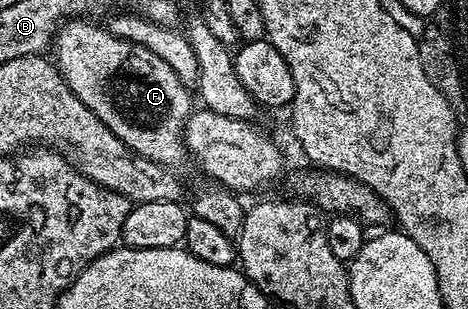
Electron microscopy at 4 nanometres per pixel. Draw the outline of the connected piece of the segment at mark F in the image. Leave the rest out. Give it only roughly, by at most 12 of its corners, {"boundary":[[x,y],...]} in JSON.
{"boundary":[[86,18],[53,59],[138,155],[177,169],[191,89],[152,50]]}

